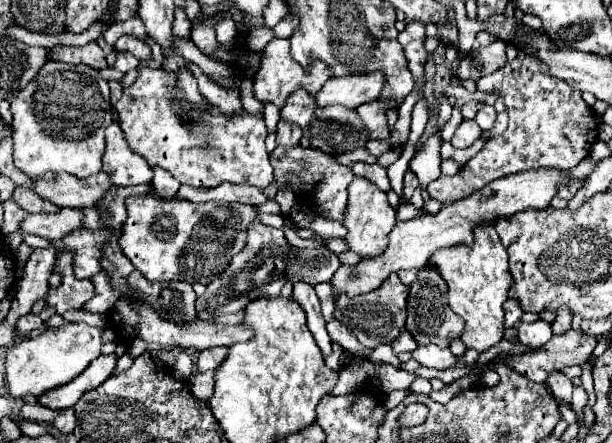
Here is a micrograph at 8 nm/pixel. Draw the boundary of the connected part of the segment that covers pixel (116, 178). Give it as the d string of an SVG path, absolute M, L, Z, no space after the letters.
M113 122L105 130L105 140L107 148L103 154L103 172L111 174L115 186L143 184L153 178L151 166L127 146L119 124Z

